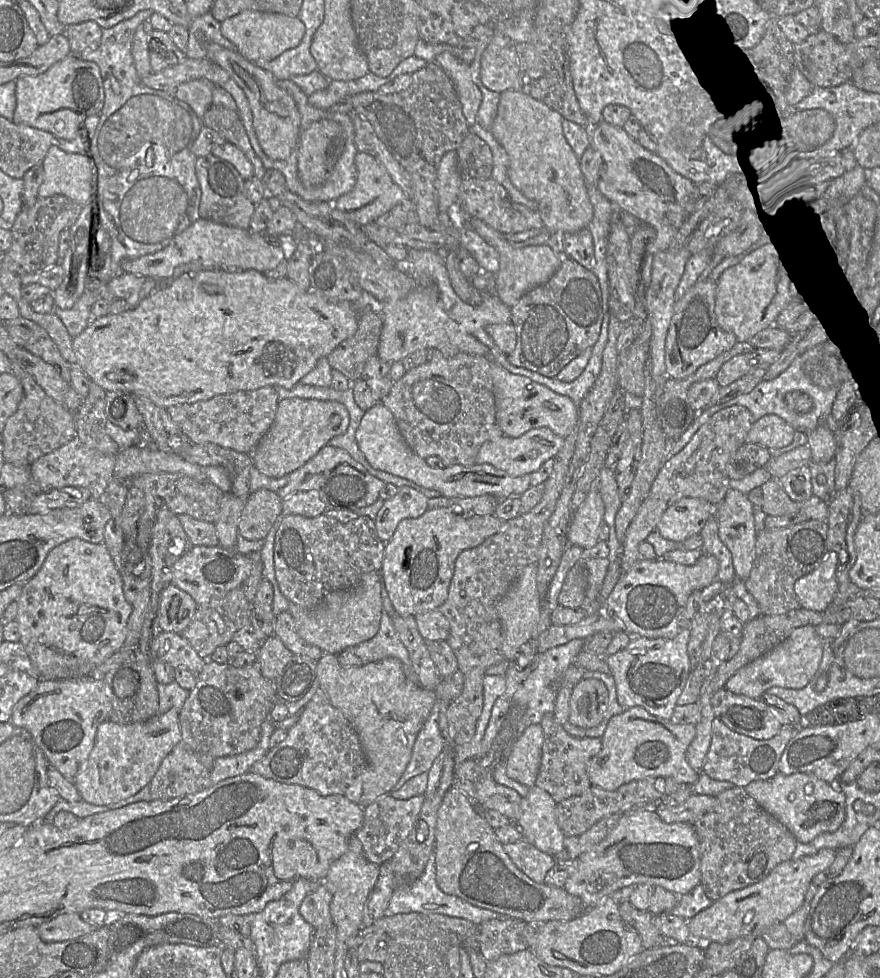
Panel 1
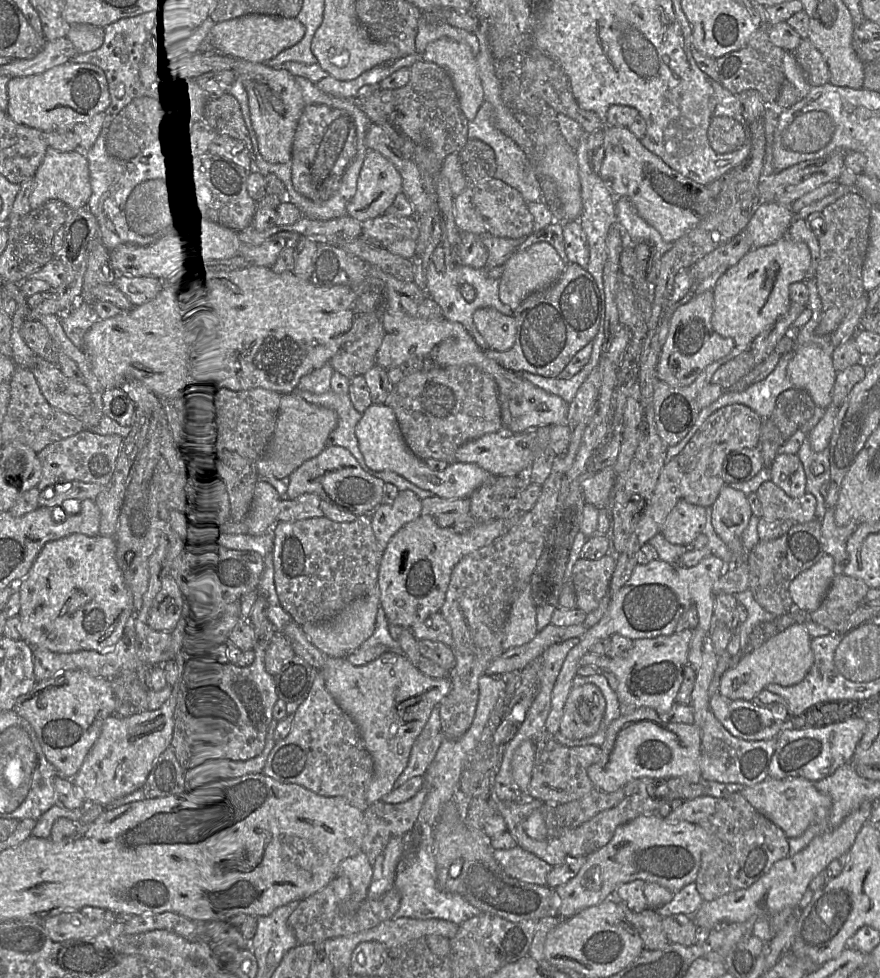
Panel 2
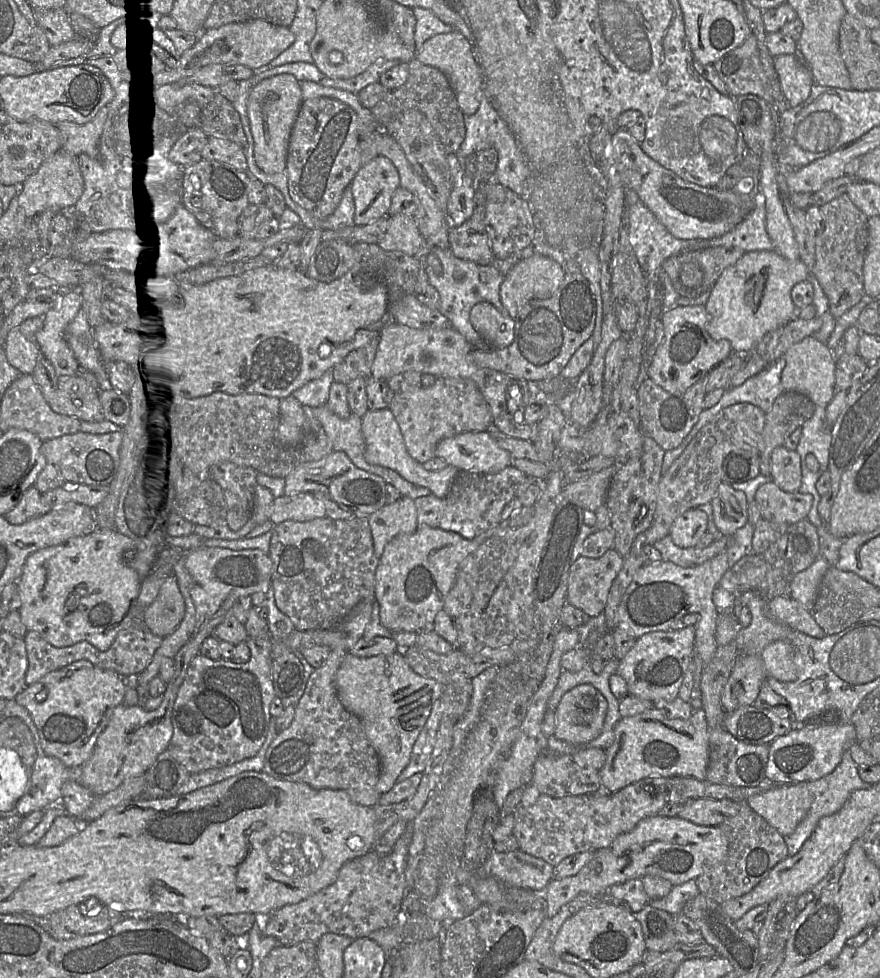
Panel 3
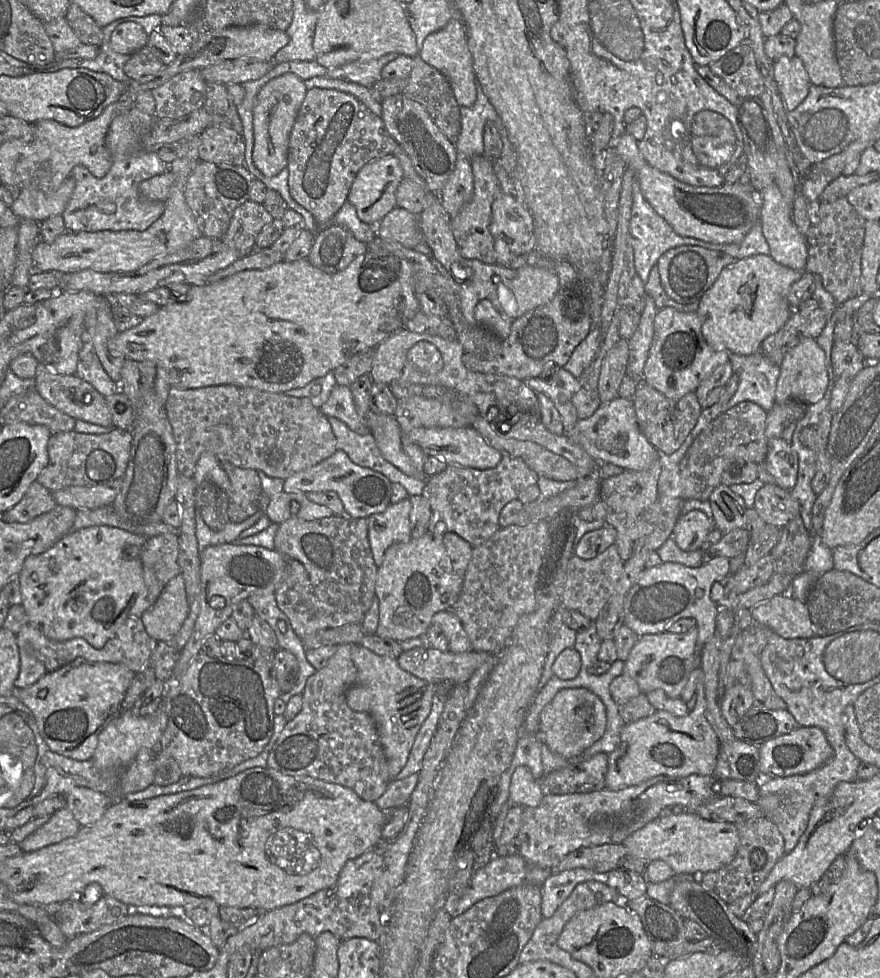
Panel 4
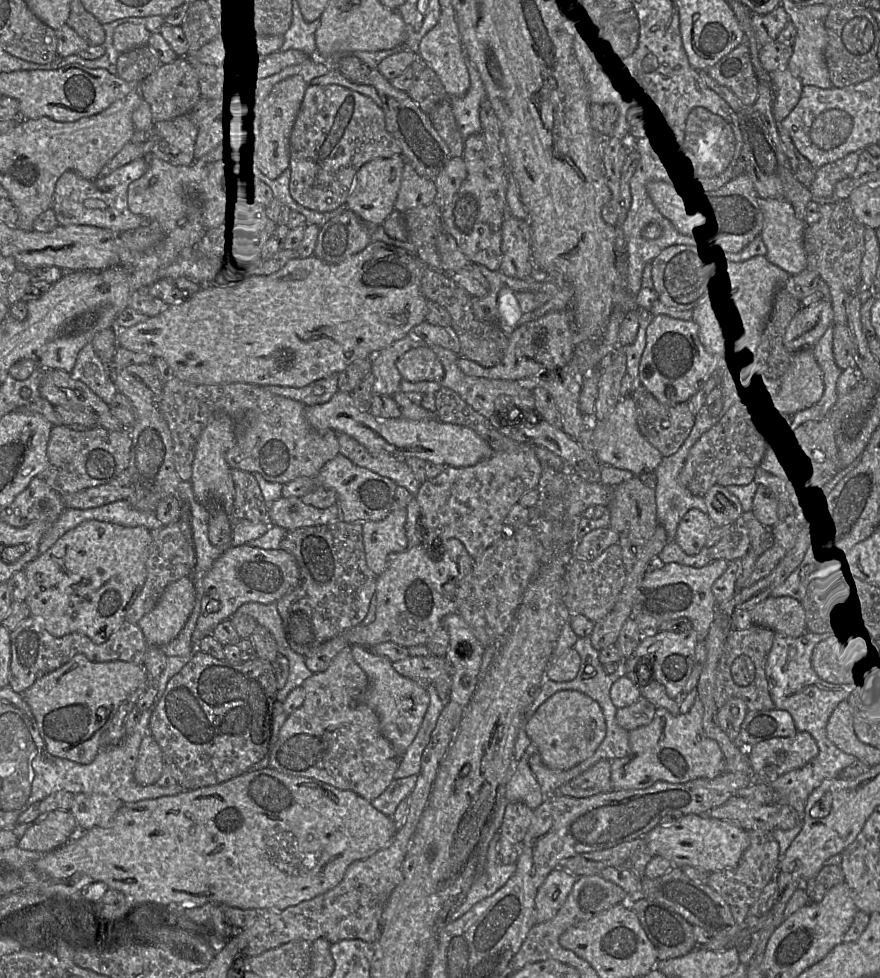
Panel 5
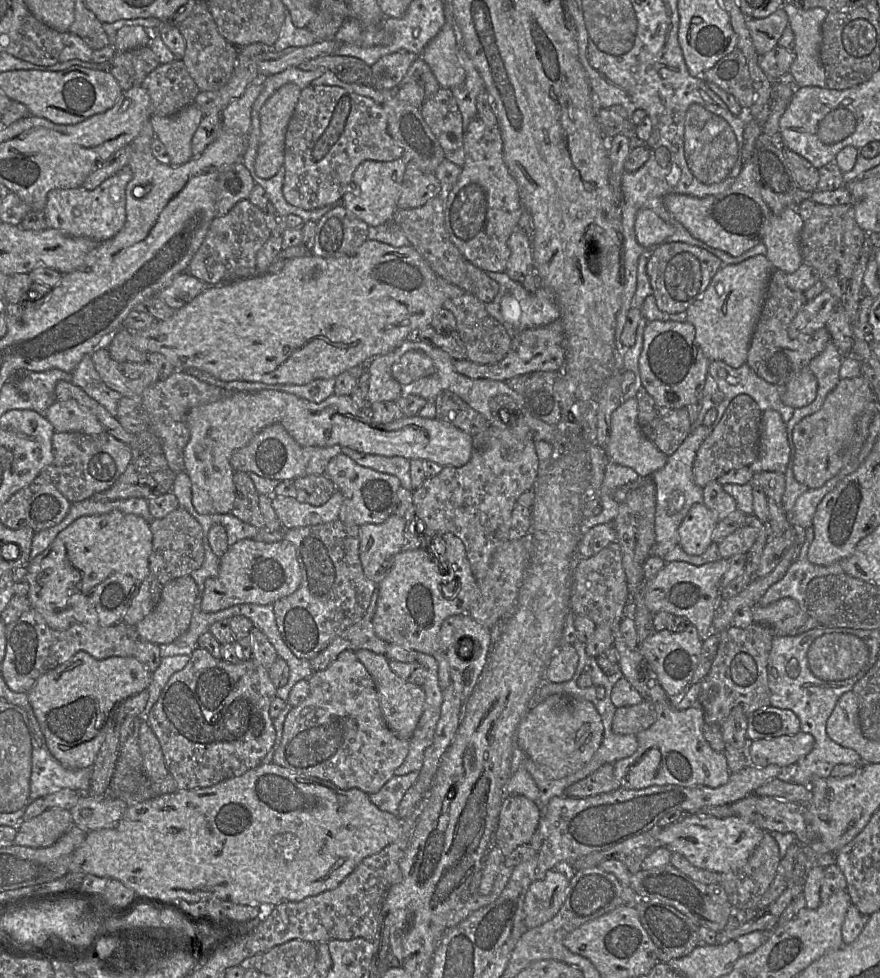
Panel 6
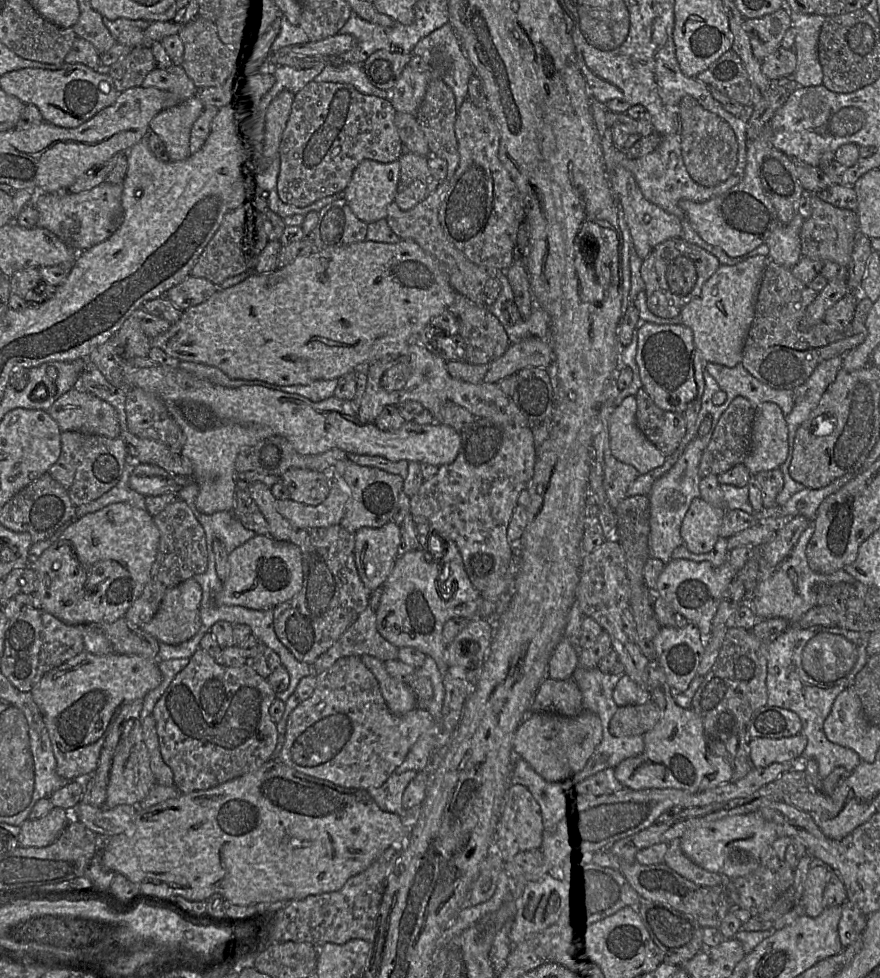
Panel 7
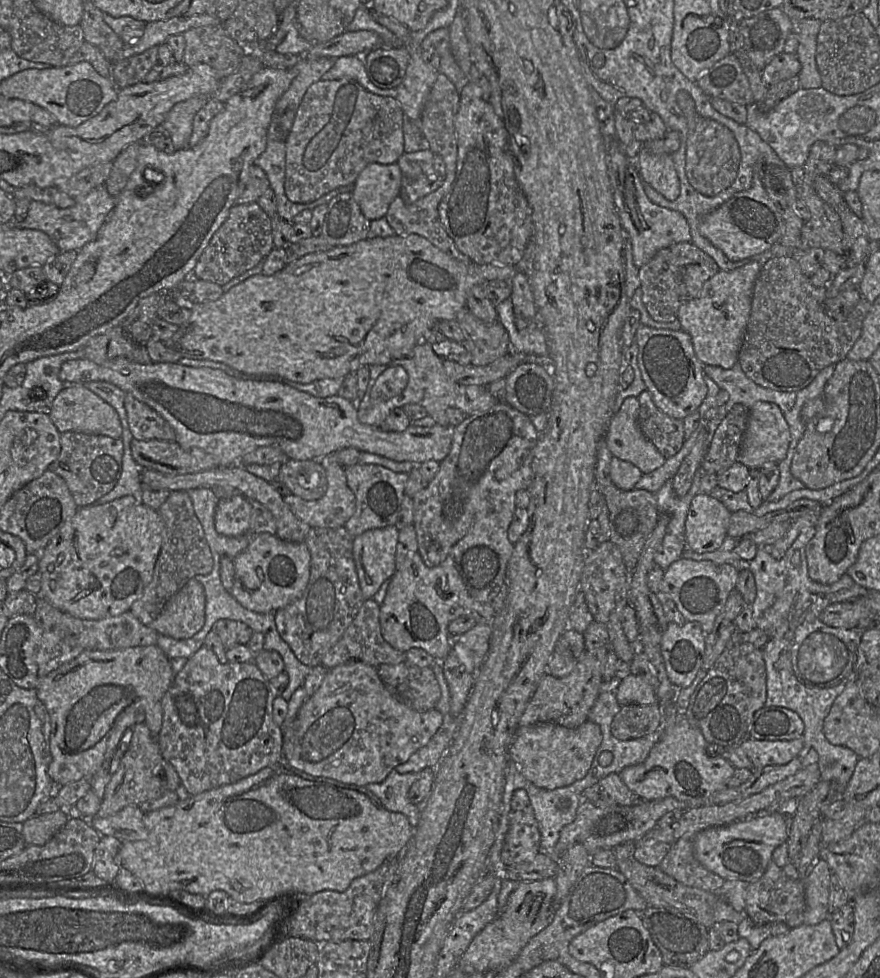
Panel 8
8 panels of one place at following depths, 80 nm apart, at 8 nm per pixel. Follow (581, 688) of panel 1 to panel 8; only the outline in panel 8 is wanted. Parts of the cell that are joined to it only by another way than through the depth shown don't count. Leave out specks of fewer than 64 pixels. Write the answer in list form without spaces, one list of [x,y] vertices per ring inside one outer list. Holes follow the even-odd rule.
[[[590,720],[573,729],[553,722],[542,722],[518,727],[508,754],[527,780],[539,788],[552,790],[582,779],[591,767],[601,742],[600,726]]]

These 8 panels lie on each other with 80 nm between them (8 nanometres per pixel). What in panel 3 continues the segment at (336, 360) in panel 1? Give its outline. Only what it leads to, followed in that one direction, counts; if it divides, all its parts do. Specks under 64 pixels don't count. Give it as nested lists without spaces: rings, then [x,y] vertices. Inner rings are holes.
[[[380,336],[351,351],[339,364],[332,368],[334,381],[348,385],[356,378],[370,377],[379,343]]]

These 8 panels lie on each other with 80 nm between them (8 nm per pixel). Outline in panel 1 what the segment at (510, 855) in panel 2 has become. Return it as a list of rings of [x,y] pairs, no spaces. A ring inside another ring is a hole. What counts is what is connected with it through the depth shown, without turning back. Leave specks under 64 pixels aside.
[[[524,839],[504,844],[503,849],[516,867],[537,883],[544,883],[547,872],[556,862],[554,857],[540,851]]]

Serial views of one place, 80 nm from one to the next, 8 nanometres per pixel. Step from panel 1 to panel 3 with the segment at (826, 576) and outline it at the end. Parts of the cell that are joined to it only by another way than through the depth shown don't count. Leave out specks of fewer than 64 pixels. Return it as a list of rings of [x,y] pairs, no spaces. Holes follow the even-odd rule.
[[[820,557],[808,569],[796,575],[791,583],[789,597],[810,611],[815,604],[822,578],[829,568],[827,560]]]

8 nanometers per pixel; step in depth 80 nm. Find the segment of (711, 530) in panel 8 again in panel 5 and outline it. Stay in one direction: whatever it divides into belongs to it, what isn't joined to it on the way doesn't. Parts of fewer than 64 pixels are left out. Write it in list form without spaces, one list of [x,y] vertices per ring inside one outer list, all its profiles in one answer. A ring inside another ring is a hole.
[[[690,509],[678,524],[675,542],[688,555],[697,555],[704,547],[714,524],[707,513]]]

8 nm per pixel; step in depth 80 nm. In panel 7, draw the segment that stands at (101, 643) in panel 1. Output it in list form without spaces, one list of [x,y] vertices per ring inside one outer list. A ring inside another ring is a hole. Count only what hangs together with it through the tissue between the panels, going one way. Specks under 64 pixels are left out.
[[[127,503],[110,504],[75,519],[29,564],[36,573],[35,591],[31,593],[35,597],[36,606],[69,625],[106,624],[123,618],[150,579],[159,537],[154,517],[147,510]]]

